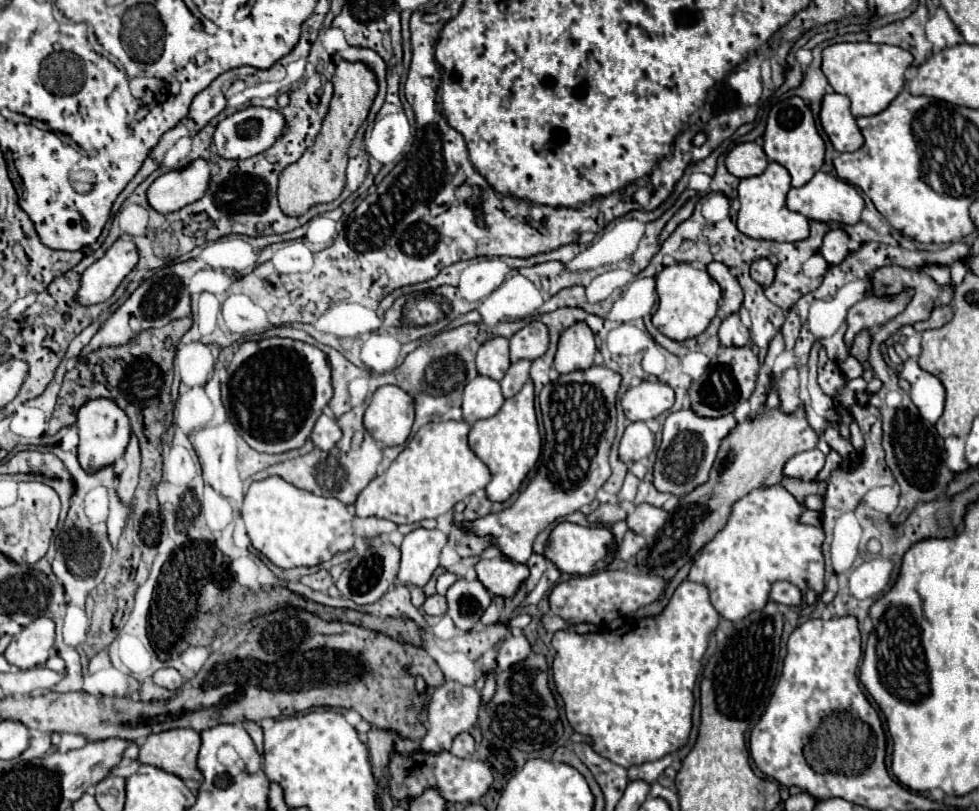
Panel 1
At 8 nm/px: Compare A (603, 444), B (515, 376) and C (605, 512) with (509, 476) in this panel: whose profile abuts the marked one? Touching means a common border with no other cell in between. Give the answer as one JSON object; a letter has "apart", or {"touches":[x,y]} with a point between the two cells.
{"A":{"touches":[541,454]},"B":{"touches":[518,391]},"C":"apart"}

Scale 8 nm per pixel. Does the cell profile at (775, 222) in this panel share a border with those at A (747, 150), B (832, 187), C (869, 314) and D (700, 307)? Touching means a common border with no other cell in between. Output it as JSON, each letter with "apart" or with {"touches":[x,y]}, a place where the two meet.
{"A":{"touches":[756,174]},"B":{"touches":[793,210]},"C":"apart","D":"apart"}

